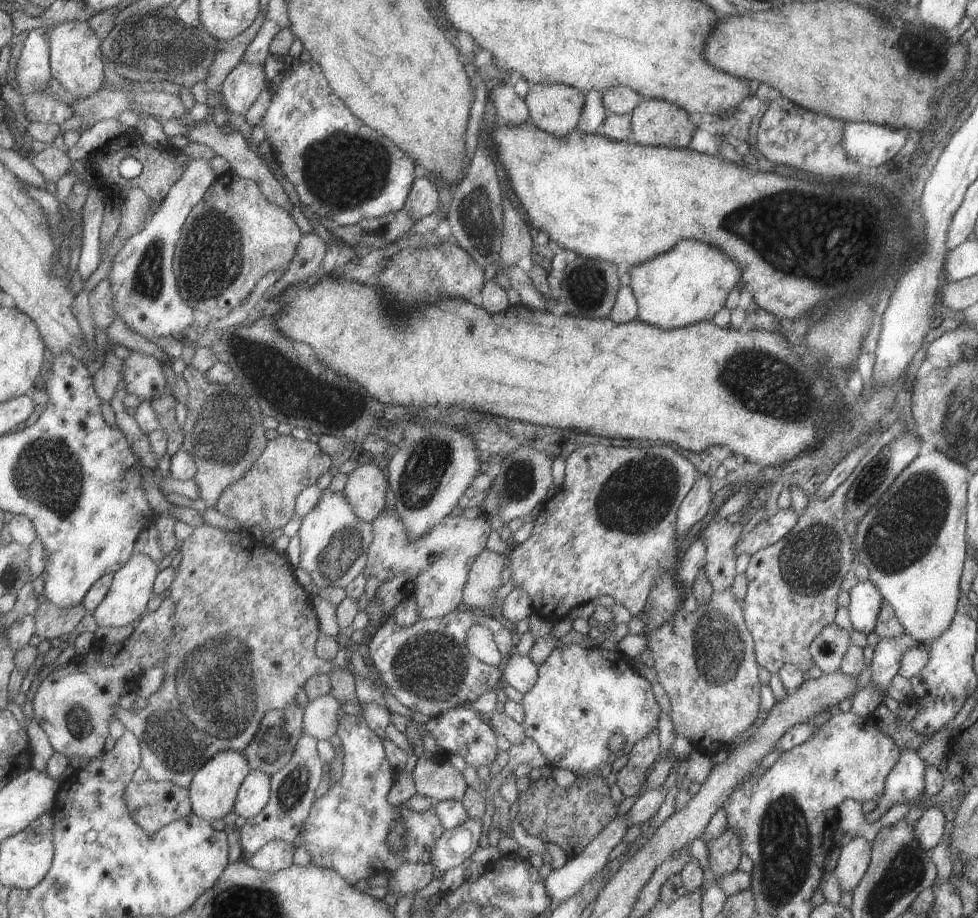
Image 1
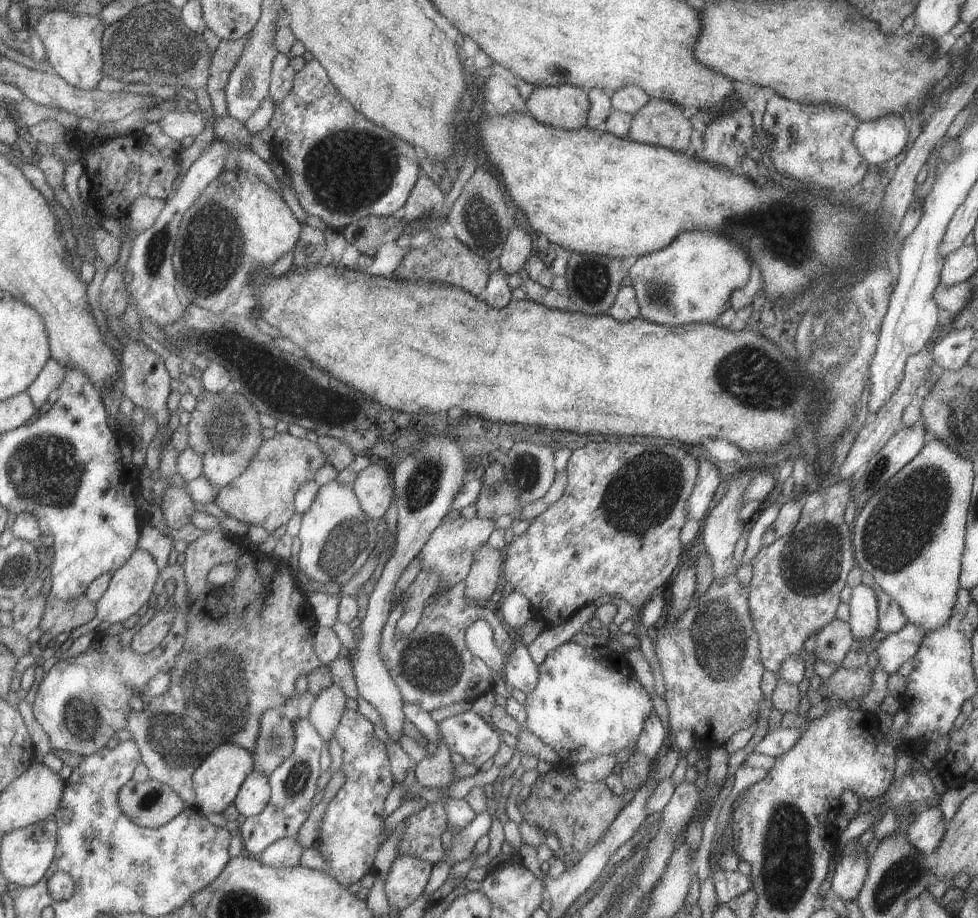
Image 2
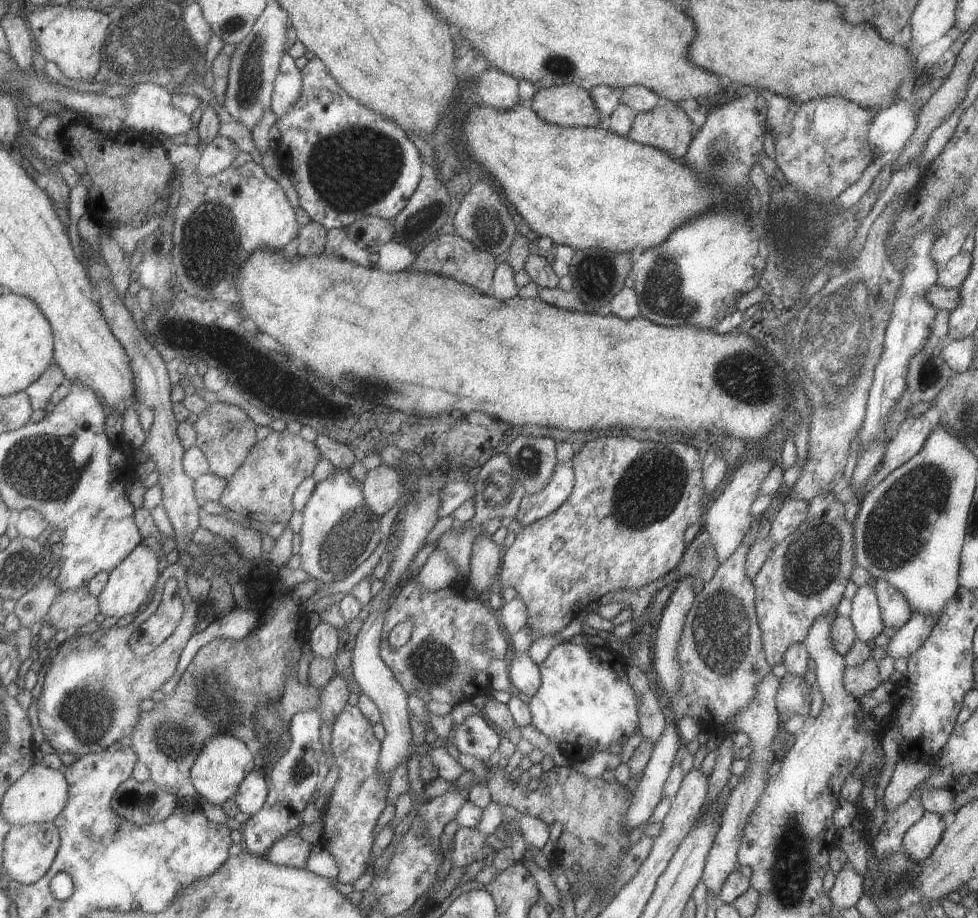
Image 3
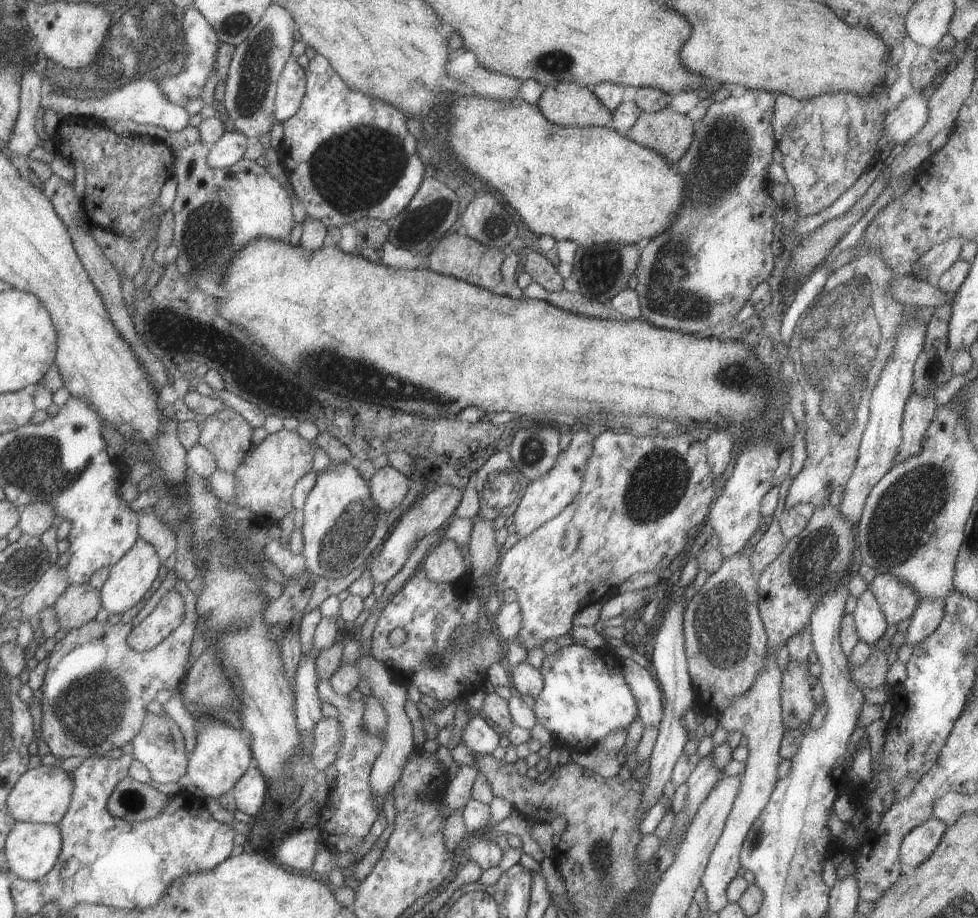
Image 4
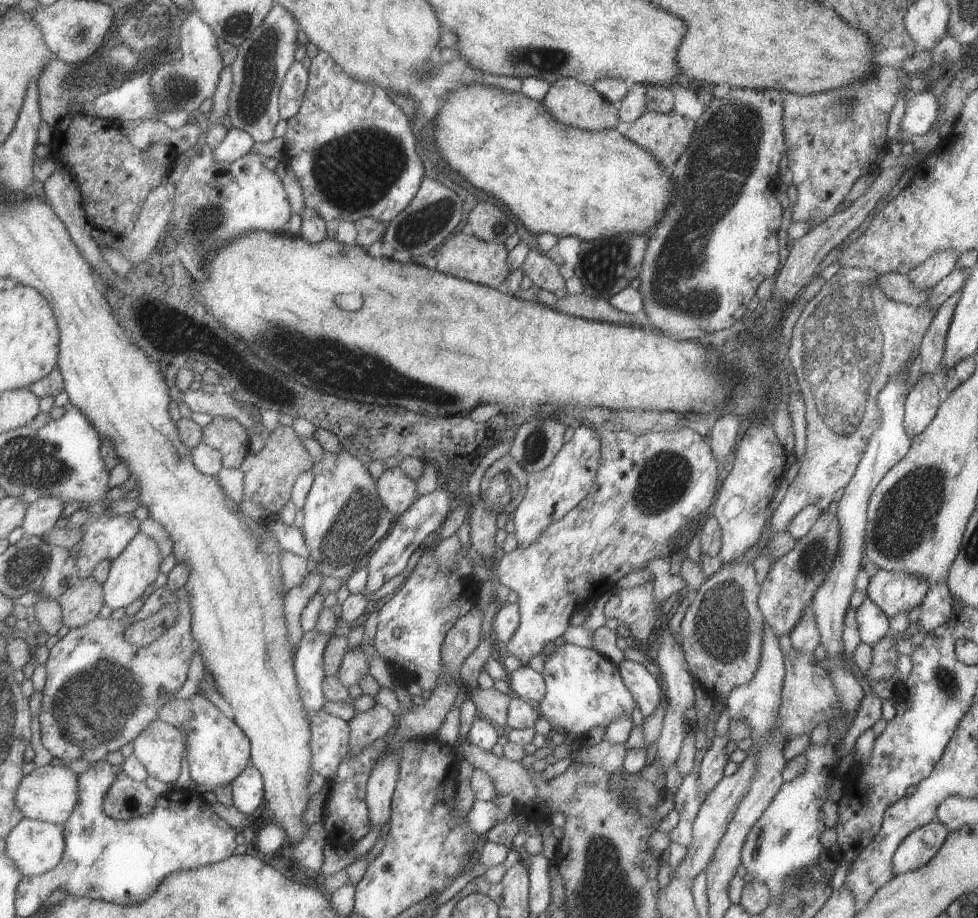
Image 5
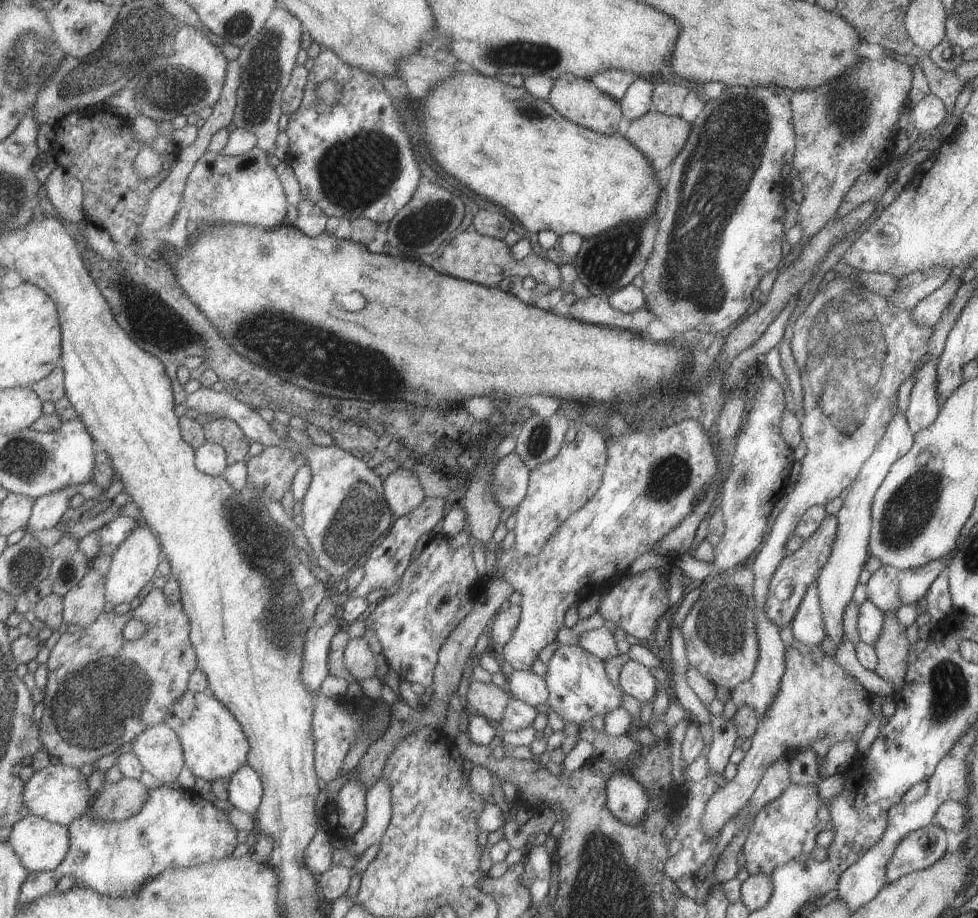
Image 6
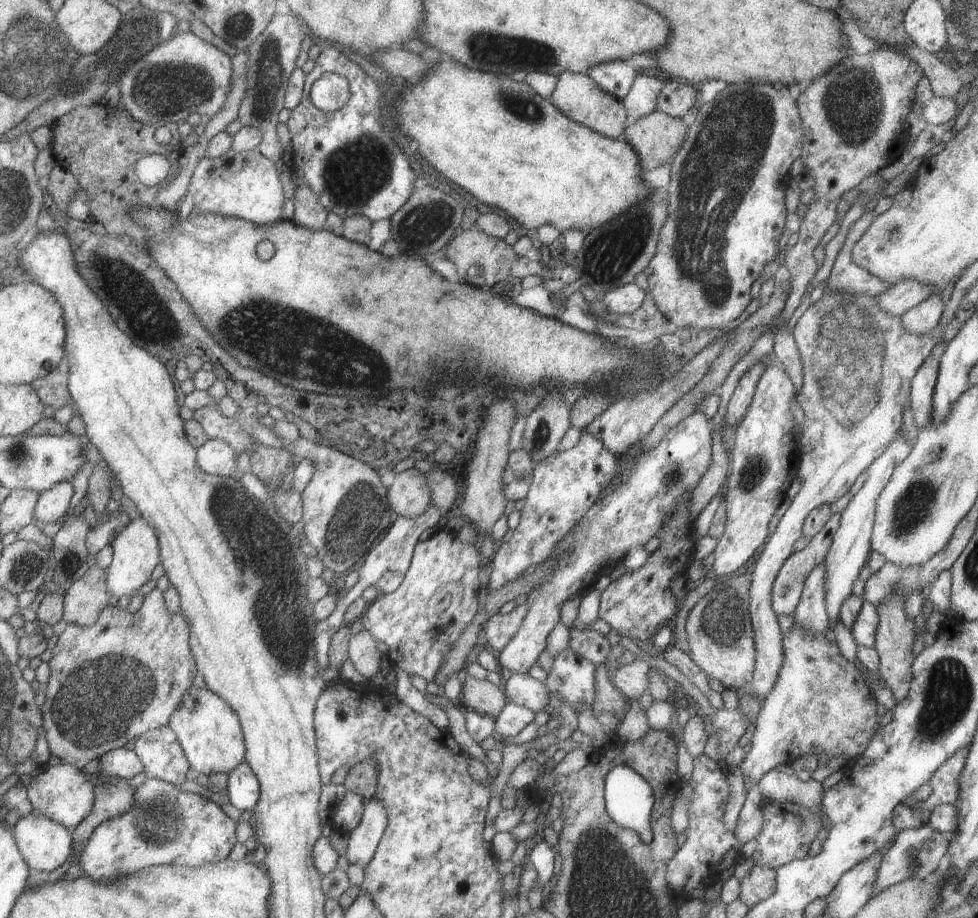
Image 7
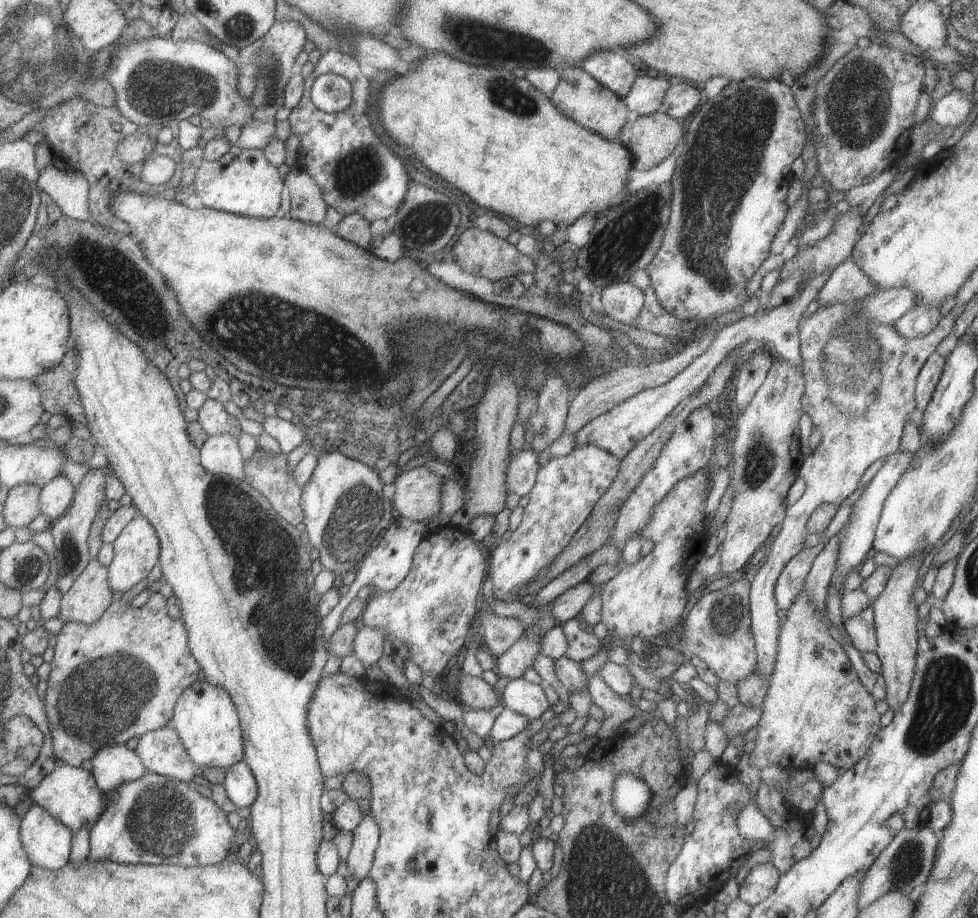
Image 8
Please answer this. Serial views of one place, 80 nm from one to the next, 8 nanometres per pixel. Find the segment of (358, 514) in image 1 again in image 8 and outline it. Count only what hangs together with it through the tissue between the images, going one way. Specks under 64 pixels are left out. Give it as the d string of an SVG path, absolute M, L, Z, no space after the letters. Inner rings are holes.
M425 466L397 474L391 498L394 514L414 521L437 520L440 514L442 477Z

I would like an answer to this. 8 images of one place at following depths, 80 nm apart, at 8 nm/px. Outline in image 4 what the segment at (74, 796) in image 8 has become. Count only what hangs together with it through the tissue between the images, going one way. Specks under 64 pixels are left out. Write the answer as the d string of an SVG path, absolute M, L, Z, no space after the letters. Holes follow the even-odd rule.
M40 765L37 768L27 770L15 782L15 785L7 794L7 798L5 798L5 806L7 806L9 816L17 822L57 825L59 820L63 818L63 814L67 812L71 801L71 790L73 790L73 782L60 767Z

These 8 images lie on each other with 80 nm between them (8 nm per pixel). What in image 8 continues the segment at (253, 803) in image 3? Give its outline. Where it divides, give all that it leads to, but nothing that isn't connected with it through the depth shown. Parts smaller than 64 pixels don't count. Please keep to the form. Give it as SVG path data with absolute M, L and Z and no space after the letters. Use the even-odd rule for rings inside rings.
M244 760L224 769L223 783L227 798L237 808L247 808L256 799L256 782Z

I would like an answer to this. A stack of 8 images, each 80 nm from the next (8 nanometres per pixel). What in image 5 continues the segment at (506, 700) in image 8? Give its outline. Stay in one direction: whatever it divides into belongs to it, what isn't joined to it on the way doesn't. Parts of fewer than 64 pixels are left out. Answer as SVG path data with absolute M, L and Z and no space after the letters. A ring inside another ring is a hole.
M521 665L517 670L509 672L507 683L510 694L516 695L521 700L539 703L545 694L542 674L532 670L527 665Z

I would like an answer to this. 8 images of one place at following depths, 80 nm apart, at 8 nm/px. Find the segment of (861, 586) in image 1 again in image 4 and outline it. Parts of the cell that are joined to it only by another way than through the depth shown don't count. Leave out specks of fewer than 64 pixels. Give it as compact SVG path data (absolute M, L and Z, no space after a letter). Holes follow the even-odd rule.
M868 587L857 597L855 610L851 614L859 641L872 646L873 642L884 636L887 622Z

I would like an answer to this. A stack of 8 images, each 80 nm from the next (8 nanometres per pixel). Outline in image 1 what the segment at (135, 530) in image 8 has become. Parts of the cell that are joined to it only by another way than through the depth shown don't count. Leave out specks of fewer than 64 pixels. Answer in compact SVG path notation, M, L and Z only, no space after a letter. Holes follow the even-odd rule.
M133 554L123 567L113 573L107 595L91 613L97 627L122 627L146 612L147 602L152 598L152 586L157 575L157 564L145 554Z

